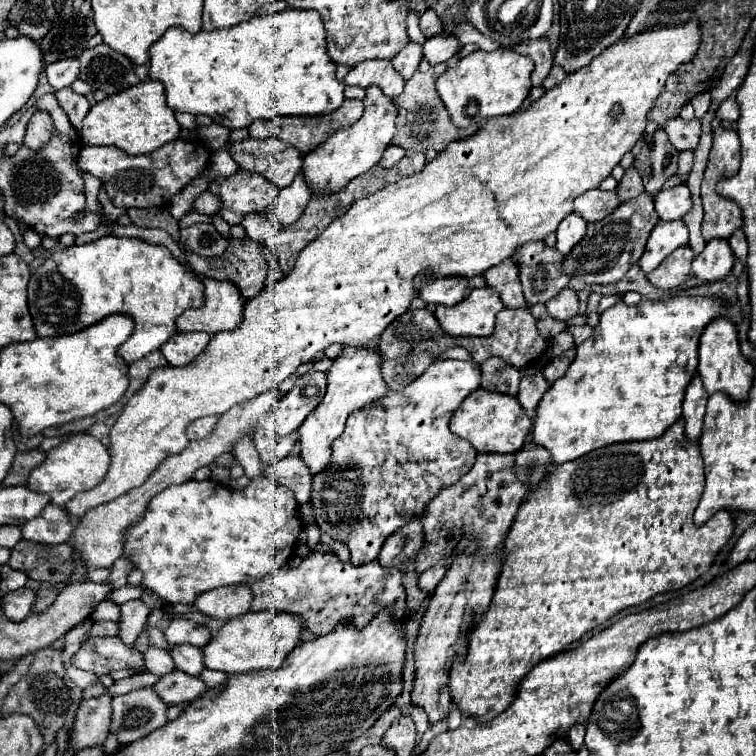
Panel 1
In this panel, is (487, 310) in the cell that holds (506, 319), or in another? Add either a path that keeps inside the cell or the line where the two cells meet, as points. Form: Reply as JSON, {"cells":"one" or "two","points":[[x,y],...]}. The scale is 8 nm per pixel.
{"cells":"two","points":[[463,338],[465,336],[489,337],[491,336],[491,334],[494,334],[497,314],[499,314],[501,310],[504,310],[504,308]]}

